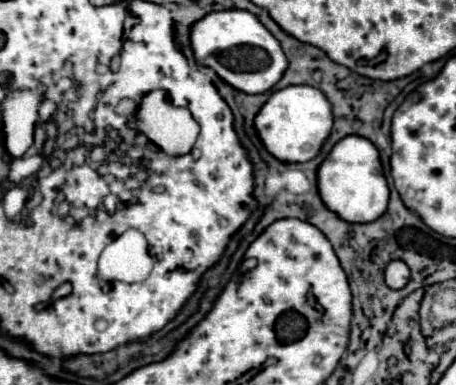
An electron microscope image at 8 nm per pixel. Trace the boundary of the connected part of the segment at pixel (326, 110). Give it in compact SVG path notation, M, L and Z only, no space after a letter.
M289 85L285 89L275 91L269 101L261 107L255 117L255 129L267 151L285 163L303 163L311 161L319 155L323 143L331 135L333 129L333 113L331 103L323 97L321 89L311 85Z

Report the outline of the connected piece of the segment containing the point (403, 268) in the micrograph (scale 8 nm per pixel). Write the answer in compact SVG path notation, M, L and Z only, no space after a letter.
M391 261L385 269L385 283L391 289L403 289L409 283L411 271L403 261Z

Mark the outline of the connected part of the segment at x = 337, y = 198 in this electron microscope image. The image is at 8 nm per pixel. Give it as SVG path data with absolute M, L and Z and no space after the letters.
M349 135L341 139L321 163L317 177L323 203L349 223L369 223L387 211L389 185L383 175L383 163L379 159L377 147L365 137Z

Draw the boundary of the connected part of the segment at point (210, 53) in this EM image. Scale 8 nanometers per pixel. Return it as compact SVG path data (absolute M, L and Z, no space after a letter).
M243 9L213 11L193 23L191 43L199 65L211 67L223 81L243 93L269 91L287 71L287 57L271 35L271 31L253 15Z

